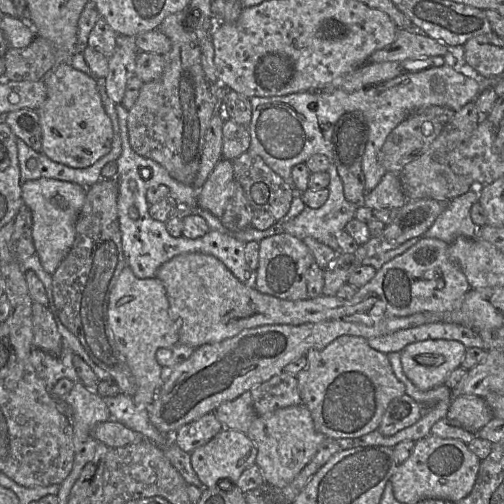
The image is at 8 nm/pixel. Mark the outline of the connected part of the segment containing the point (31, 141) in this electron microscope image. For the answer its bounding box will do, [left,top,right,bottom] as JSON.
[5,109,42,152]

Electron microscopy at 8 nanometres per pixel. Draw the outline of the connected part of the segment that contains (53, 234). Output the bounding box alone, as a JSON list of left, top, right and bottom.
[21,178,87,275]

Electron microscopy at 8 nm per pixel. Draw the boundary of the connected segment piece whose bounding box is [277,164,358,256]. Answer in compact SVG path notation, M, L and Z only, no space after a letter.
M330 164L327 173L330 176L328 185L329 197L323 206L317 209L305 207L301 213L290 221L278 221L283 229L283 233L290 234L300 240L306 237L312 237L317 241L332 248L339 256L343 256L342 249L339 245L339 235L345 231L346 224L355 218L357 205L349 202L344 195L343 182L337 172L335 165Z

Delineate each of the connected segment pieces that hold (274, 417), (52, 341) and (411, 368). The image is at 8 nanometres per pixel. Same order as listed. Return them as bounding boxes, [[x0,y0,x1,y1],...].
[[246,404,327,488],[32,304,64,356],[401,340,467,390]]

